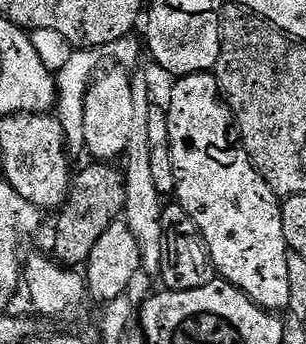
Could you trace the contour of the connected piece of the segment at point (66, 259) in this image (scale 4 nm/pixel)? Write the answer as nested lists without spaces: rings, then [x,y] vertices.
[[[94,161],[89,165],[93,166],[79,171],[78,174],[76,171],[75,177],[71,182],[69,196],[65,199],[64,206],[61,207],[59,213],[56,215],[56,218],[58,217],[57,235],[53,238],[53,253],[51,254],[65,268],[84,267],[91,256],[91,248],[95,248],[95,244],[99,244],[99,236],[103,236],[103,232],[107,232],[107,228],[111,228],[111,224],[118,221],[125,213],[124,173],[113,164]]]

